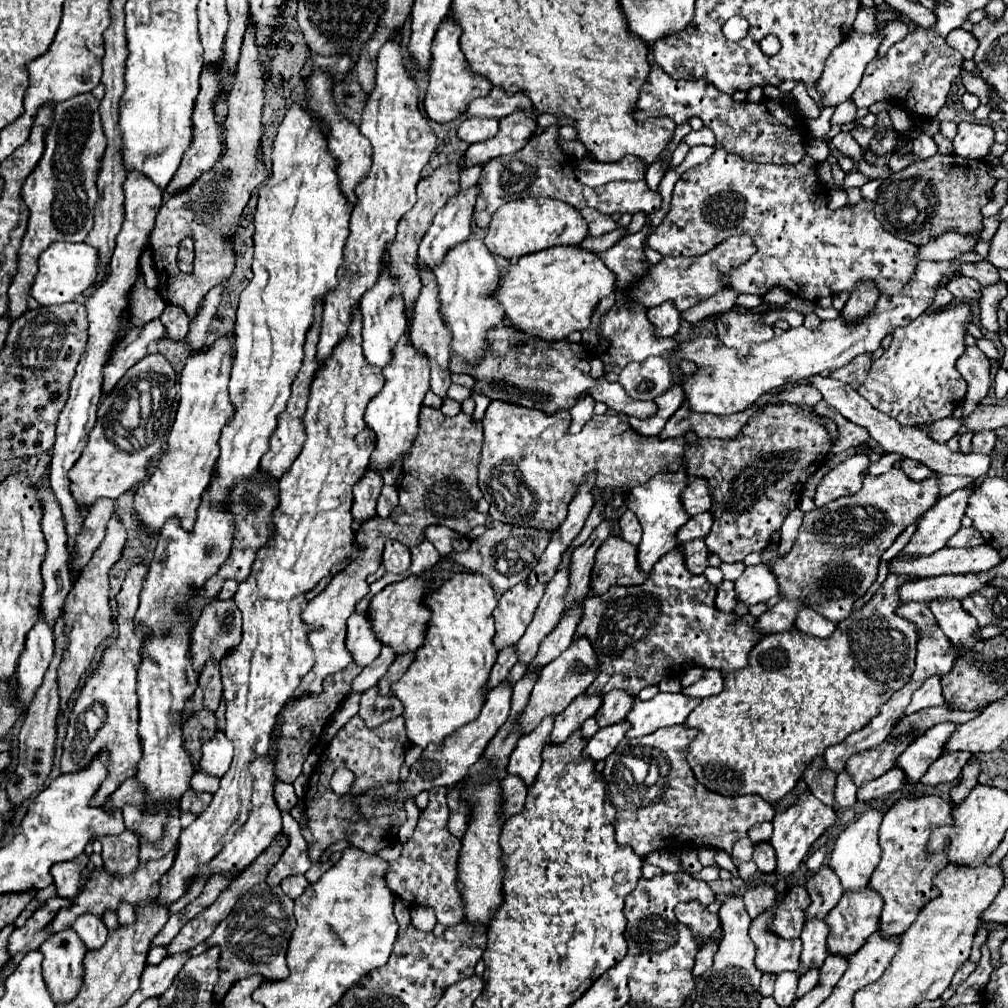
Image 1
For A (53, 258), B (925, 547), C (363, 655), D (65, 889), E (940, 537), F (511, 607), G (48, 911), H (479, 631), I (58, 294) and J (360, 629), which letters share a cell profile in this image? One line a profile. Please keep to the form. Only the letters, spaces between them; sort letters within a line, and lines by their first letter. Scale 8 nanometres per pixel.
A I
B E
C J
D
F
G
H

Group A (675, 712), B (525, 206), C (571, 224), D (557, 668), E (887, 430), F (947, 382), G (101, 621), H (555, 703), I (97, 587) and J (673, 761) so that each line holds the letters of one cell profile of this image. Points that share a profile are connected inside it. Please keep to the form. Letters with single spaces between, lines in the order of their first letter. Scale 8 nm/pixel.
A
B C
D H
E
F
G I
J

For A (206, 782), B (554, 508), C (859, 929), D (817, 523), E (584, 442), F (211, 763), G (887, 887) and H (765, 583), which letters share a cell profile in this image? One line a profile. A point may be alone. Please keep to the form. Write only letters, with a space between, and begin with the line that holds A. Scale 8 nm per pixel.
A
B E
C
D
F
G
H

